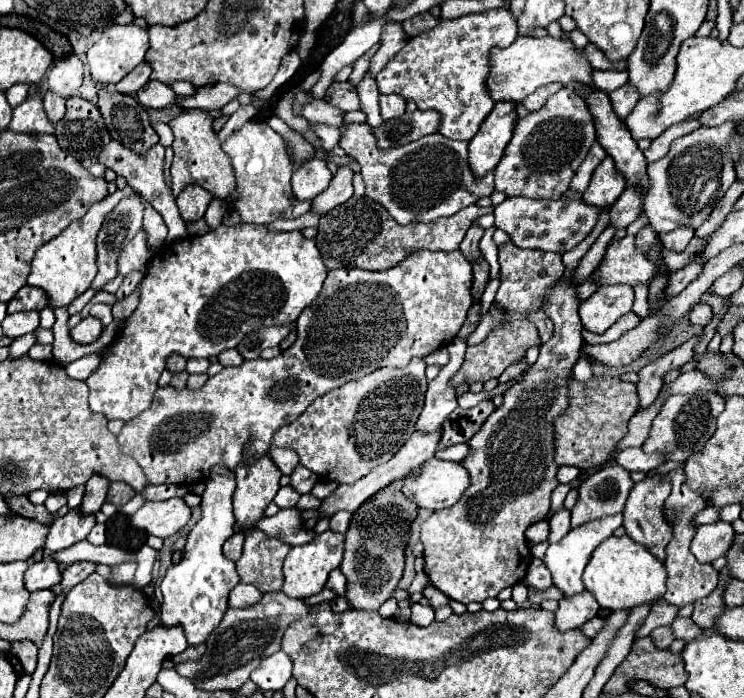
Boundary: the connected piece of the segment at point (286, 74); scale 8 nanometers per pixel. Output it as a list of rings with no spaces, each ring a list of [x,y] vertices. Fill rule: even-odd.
[[[291,51],[286,55],[271,83],[264,89],[257,91],[253,96],[257,99],[268,99],[272,97],[277,89],[288,82],[297,72],[301,64],[301,59],[297,52]]]

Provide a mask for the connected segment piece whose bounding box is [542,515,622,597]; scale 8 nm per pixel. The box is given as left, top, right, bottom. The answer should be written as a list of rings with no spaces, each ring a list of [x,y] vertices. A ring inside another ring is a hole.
[[[608,515],[606,519],[598,519],[598,523],[586,523],[578,529],[572,529],[568,531],[566,537],[562,537],[558,543],[552,543],[548,547],[548,551],[544,553],[542,561],[546,563],[546,567],[550,569],[552,573],[552,581],[554,581],[554,587],[558,587],[564,597],[572,597],[572,595],[578,595],[584,591],[584,583],[582,583],[582,571],[586,567],[586,563],[590,561],[590,555],[592,551],[606,539],[610,537],[618,527],[622,525],[622,515]]]

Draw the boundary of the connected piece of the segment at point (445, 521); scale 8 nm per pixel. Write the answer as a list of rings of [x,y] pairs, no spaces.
[[[570,273],[558,285],[558,291],[550,295],[550,303],[542,307],[546,315],[554,321],[554,339],[550,343],[540,345],[540,355],[534,365],[530,365],[520,379],[504,391],[504,401],[490,417],[484,421],[478,433],[472,435],[468,441],[470,453],[462,459],[470,475],[470,485],[462,493],[456,505],[448,509],[434,511],[424,523],[420,531],[420,541],[424,543],[424,573],[428,575],[430,583],[440,589],[446,597],[468,605],[470,601],[482,603],[488,597],[496,597],[504,587],[516,585],[524,579],[528,563],[532,559],[530,545],[526,541],[524,531],[546,517],[550,511],[550,493],[558,485],[556,471],[558,465],[554,463],[554,421],[556,417],[564,415],[568,409],[568,379],[572,377],[572,367],[580,357],[582,347],[582,323],[578,317],[580,299],[576,297],[576,287],[570,283]]]

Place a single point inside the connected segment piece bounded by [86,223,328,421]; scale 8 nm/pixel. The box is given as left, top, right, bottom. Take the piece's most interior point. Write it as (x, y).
(200, 296)

